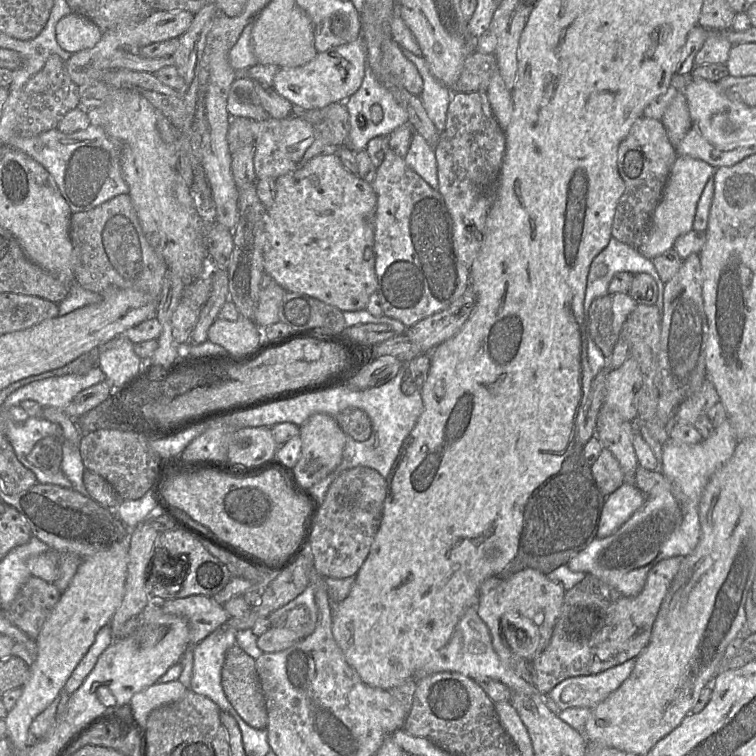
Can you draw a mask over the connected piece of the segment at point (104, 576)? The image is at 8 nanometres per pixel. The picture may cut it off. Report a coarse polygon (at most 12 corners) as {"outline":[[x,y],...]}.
{"outline":[[129,539],[82,559],[4,719],[15,751],[110,624]]}

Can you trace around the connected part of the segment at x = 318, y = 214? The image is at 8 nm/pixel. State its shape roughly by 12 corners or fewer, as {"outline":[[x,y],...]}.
{"outline":[[324,152],[275,179],[264,272],[341,311],[377,291],[377,195]]}

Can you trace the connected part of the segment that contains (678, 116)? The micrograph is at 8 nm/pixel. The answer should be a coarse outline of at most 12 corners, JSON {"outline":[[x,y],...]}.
{"outline":[[677,91],[661,122],[676,148],[692,125],[686,97]]}

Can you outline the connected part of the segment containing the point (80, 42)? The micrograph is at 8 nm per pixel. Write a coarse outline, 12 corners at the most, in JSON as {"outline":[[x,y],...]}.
{"outline":[[71,12],[56,25],[58,44],[71,54],[93,48],[102,30]]}

